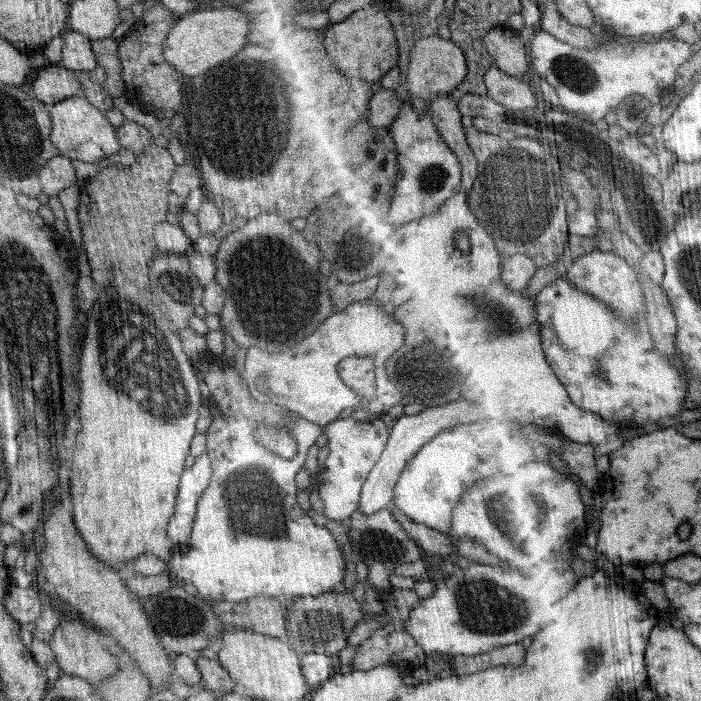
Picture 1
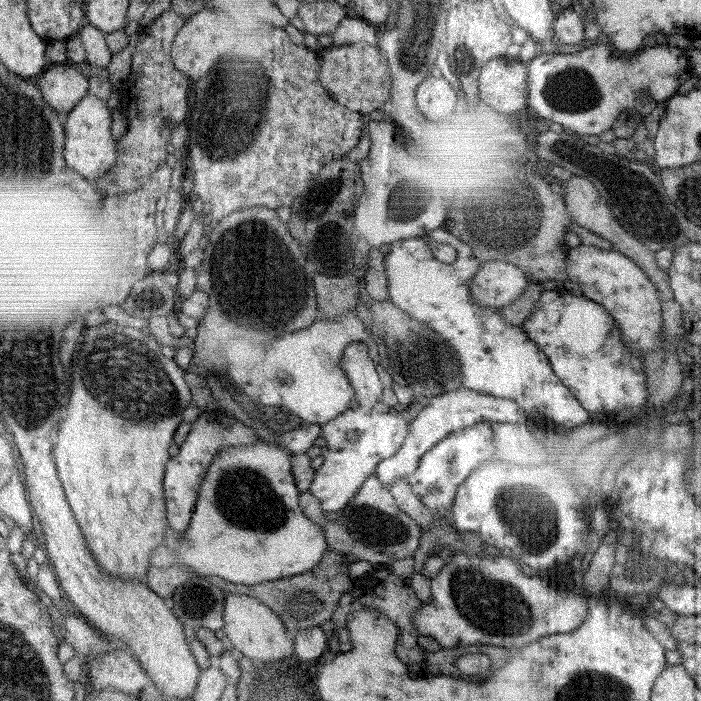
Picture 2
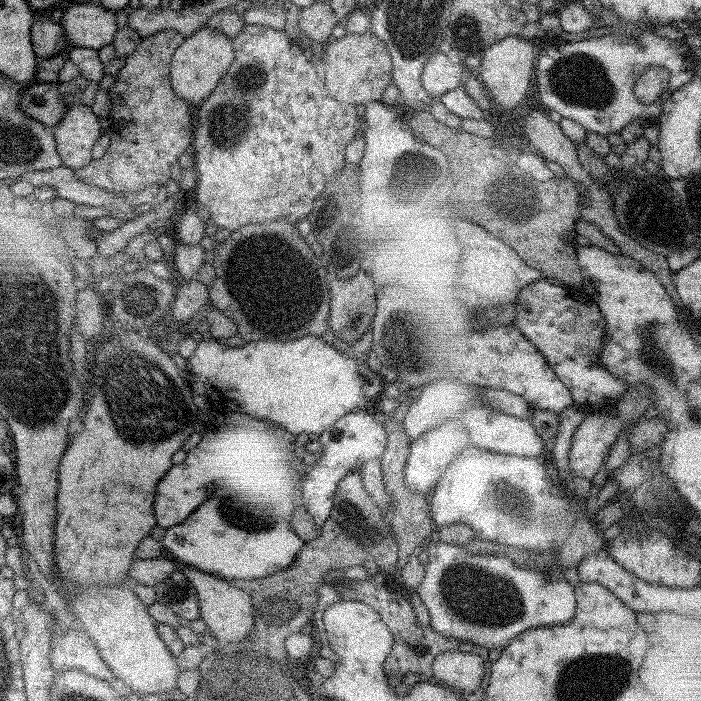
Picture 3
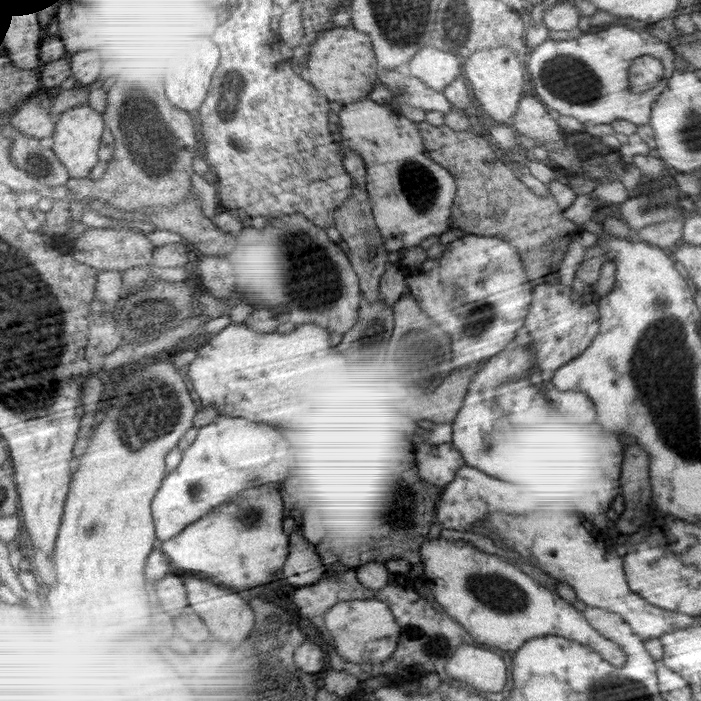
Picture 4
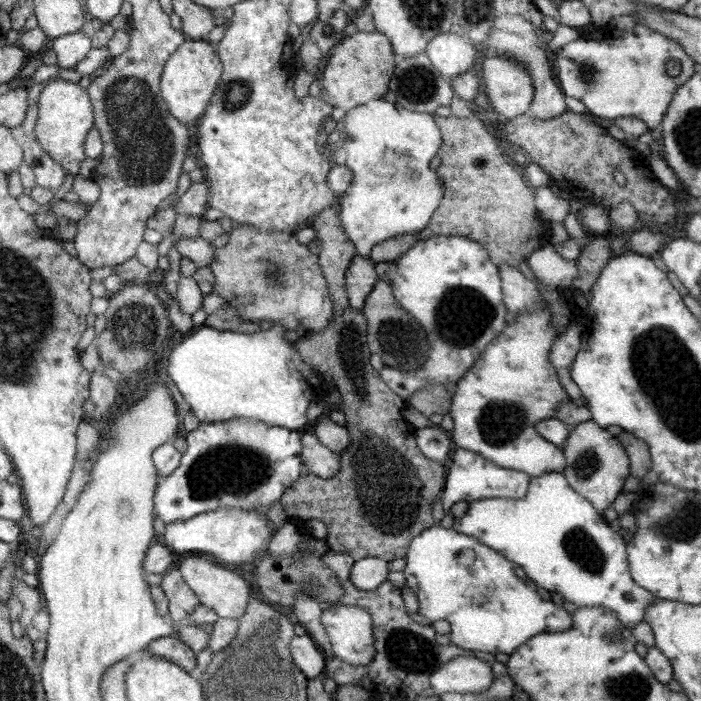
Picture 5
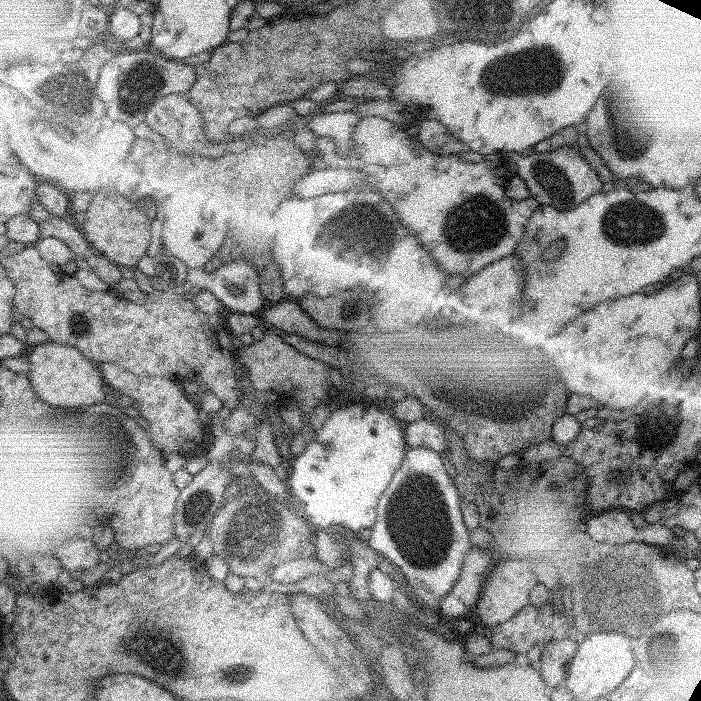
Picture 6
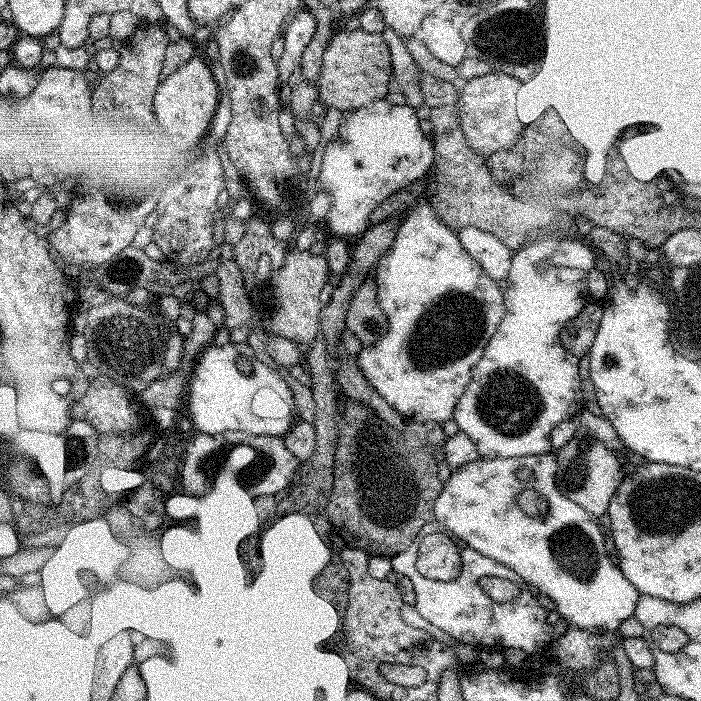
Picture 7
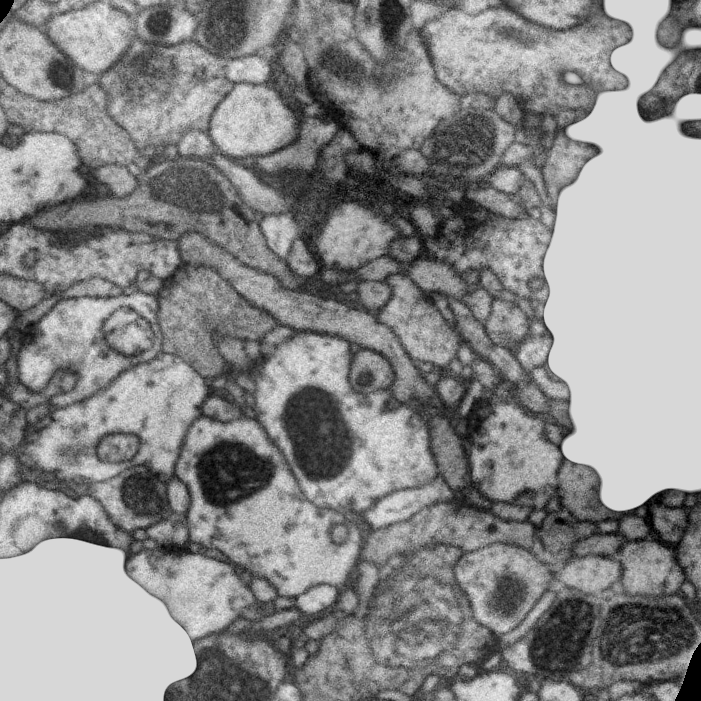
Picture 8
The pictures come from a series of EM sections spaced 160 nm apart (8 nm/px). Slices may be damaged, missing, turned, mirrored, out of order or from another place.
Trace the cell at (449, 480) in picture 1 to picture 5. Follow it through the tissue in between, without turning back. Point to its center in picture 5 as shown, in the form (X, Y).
(437, 445)

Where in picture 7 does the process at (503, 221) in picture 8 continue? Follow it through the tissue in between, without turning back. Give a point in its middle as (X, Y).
(184, 232)

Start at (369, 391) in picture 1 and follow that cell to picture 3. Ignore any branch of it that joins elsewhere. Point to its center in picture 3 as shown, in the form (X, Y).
(347, 444)

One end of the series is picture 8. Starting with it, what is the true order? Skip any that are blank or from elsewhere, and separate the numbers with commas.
8, 7, 6, 5, 4, 3, 2, 1

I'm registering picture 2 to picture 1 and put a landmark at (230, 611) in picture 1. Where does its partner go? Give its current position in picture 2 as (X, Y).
(235, 594)

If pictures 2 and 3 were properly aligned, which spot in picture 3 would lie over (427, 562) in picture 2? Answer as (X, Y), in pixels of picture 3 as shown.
(412, 565)

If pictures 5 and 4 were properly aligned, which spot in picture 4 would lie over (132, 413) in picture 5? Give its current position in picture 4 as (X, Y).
(134, 419)

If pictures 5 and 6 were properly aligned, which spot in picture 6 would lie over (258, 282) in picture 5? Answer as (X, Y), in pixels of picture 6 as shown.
(269, 394)

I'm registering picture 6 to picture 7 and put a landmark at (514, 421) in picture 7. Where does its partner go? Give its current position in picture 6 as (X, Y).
(485, 221)

